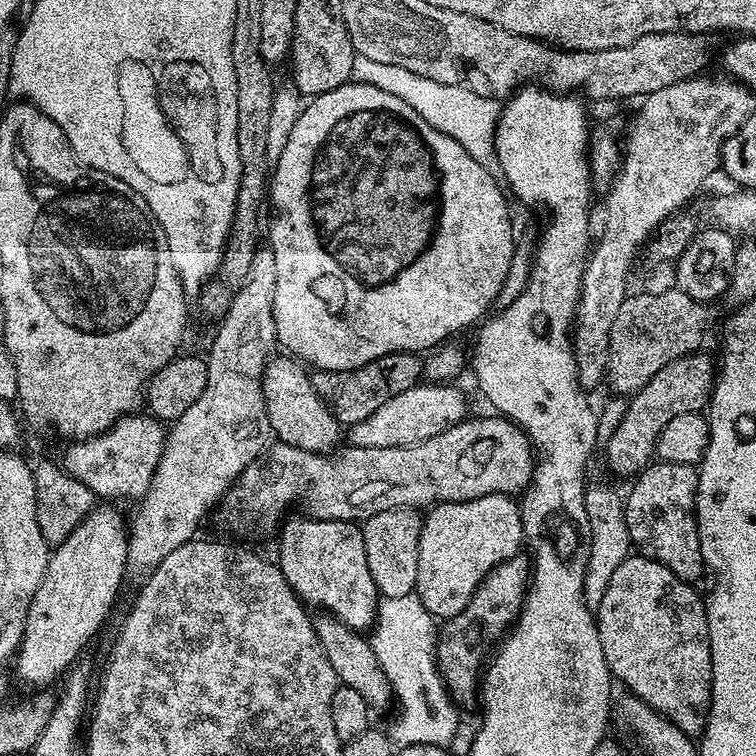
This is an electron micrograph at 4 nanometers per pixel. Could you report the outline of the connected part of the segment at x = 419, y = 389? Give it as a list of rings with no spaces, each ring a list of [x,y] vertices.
[[[421,382],[402,394],[394,394],[366,422],[351,425],[346,432],[346,440],[354,448],[389,448],[390,446],[410,446],[426,442],[426,438],[442,434],[455,424],[461,424],[469,415],[468,400],[464,392],[452,382]]]

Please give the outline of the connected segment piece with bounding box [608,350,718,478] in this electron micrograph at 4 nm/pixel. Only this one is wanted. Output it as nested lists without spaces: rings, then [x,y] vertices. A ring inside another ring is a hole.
[[[704,350],[690,352],[687,356],[676,358],[674,362],[662,366],[662,370],[658,370],[658,374],[654,374],[654,378],[642,386],[642,390],[632,393],[627,401],[628,409],[621,414],[616,429],[609,434],[609,470],[616,476],[639,476],[653,463],[662,426],[667,426],[673,418],[679,418],[682,414],[703,413],[707,409],[717,375],[717,365]]]

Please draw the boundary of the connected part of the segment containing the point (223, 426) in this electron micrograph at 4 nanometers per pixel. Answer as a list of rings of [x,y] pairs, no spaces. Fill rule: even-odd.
[[[257,247],[250,270],[239,281],[240,289],[231,293],[231,304],[219,317],[216,337],[212,349],[206,352],[208,377],[202,398],[182,414],[167,429],[164,453],[158,462],[158,470],[148,487],[147,494],[139,501],[136,517],[131,517],[128,528],[128,549],[126,550],[126,576],[129,581],[143,582],[158,570],[162,558],[178,550],[187,540],[197,535],[196,527],[204,515],[215,504],[223,501],[227,491],[237,478],[250,466],[250,462],[261,459],[274,433],[268,417],[268,400],[264,396],[264,367],[268,365],[278,348],[274,326],[274,286],[278,282],[278,270],[274,267],[271,247]]]

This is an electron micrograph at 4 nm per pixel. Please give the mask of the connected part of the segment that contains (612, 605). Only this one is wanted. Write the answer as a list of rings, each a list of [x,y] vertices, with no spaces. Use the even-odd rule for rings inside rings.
[[[630,554],[614,570],[600,604],[594,608],[594,615],[598,626],[598,634],[602,638],[602,654],[606,654],[608,669],[611,670],[613,677],[619,683],[621,680],[628,687],[625,689],[631,695],[637,696],[658,714],[662,714],[670,722],[674,722],[674,726],[678,726],[678,730],[682,730],[687,736],[696,738],[703,733],[708,724],[708,715],[712,705],[712,655],[710,654],[710,634],[708,633],[708,610],[702,596],[699,596],[692,588],[695,587],[689,581],[678,578],[673,572],[666,570],[666,566],[662,566],[657,560],[652,560],[648,556]]]

